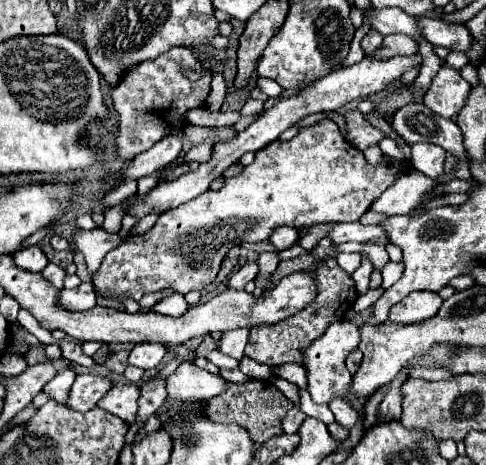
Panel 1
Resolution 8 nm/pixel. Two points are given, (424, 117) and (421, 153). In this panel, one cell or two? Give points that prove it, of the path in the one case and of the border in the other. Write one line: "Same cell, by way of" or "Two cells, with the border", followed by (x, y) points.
Two cells, with the border (411, 145), (416, 145), (420, 142), (427, 142), (436, 146), (440, 146), (440, 148), (444, 149), (447, 153)

